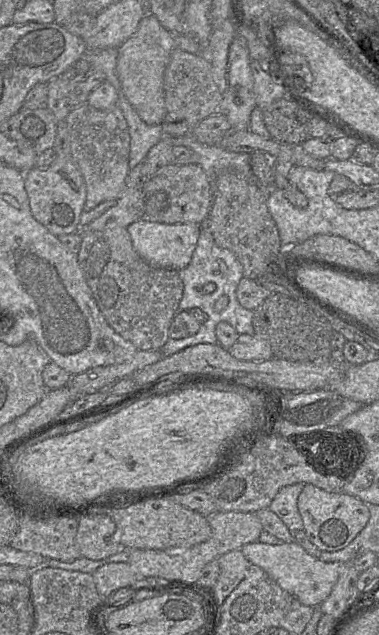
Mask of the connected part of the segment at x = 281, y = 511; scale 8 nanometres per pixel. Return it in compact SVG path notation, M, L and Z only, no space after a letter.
M295 483L281 488L268 507L284 522L292 534L304 529L297 501L305 484L307 483Z

